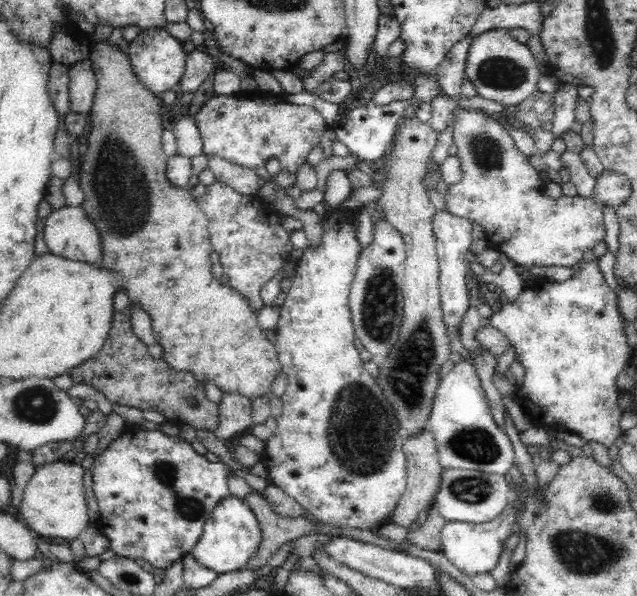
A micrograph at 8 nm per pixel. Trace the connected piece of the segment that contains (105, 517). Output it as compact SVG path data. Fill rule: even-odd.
M128 425L122 435L118 439L114 439L106 451L102 451L98 457L96 457L96 465L94 465L94 473L92 473L92 491L96 495L96 501L98 501L98 509L100 509L100 519L98 519L98 527L102 531L102 535L106 535L108 539L108 549L120 557L120 559L140 559L140 561L148 561L156 571L166 571L170 565L182 561L186 555L190 555L194 551L194 547L198 545L202 533L204 533L204 525L206 521L214 515L214 507L224 499L224 497L230 497L230 491L228 491L228 475L232 471L222 465L222 463L210 463L206 457L198 455L192 451L190 443L186 443L184 439L172 439L168 435L164 435L162 431L144 431L144 427L136 427L136 425Z

